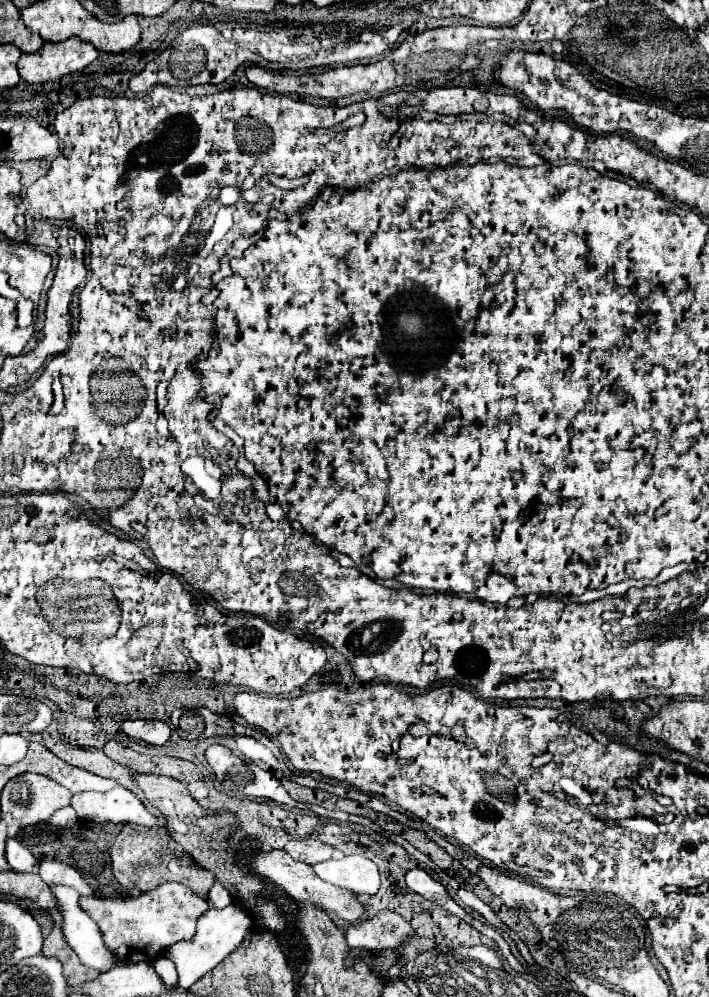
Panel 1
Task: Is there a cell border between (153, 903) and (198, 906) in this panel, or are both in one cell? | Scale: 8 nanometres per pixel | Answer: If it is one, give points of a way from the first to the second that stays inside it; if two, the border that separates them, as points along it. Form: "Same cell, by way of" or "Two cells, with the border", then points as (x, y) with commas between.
Same cell, by way of (175, 910)

